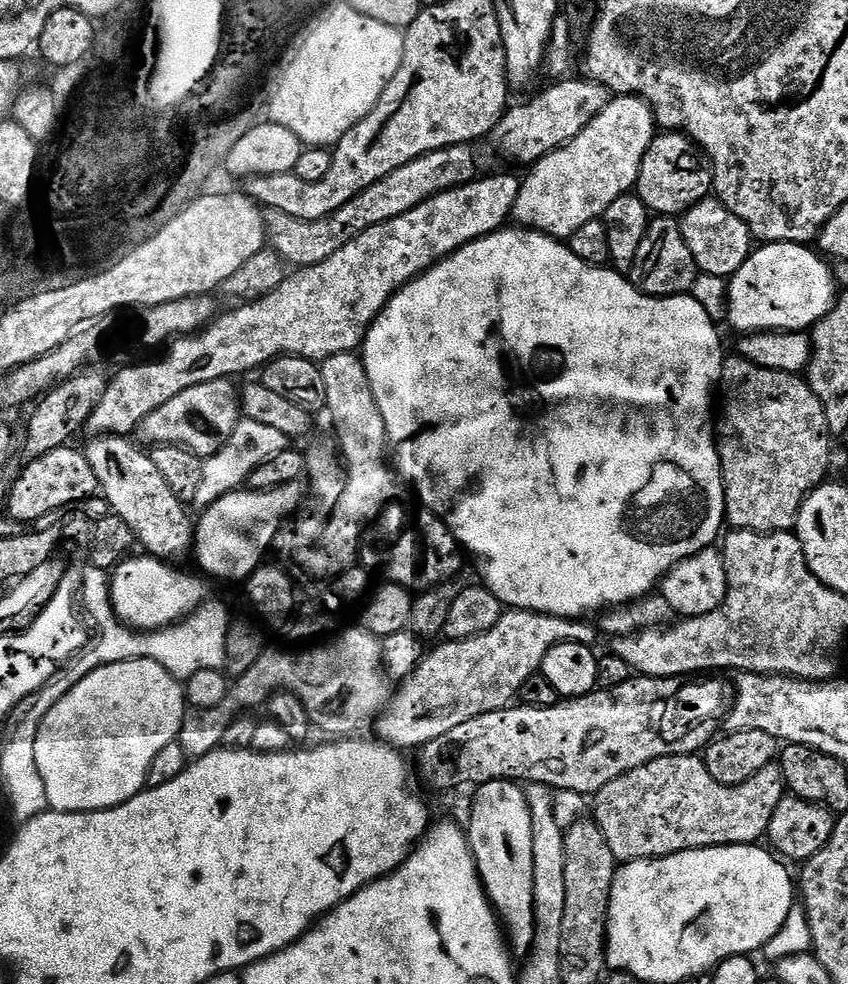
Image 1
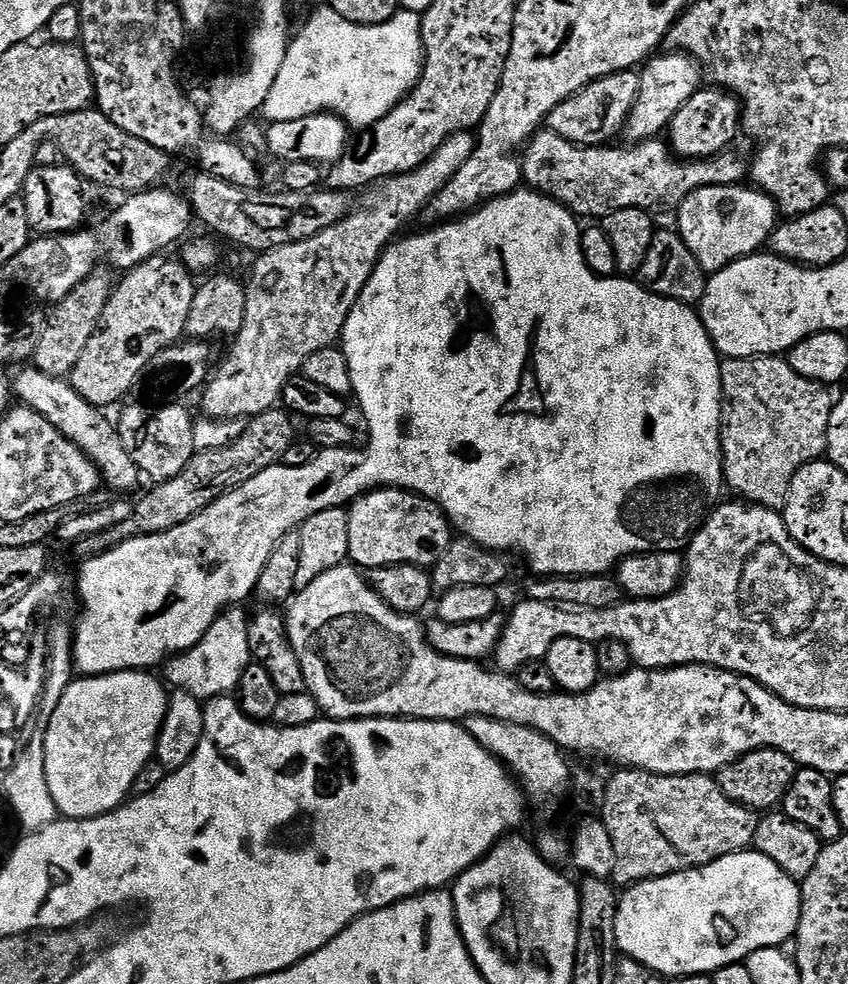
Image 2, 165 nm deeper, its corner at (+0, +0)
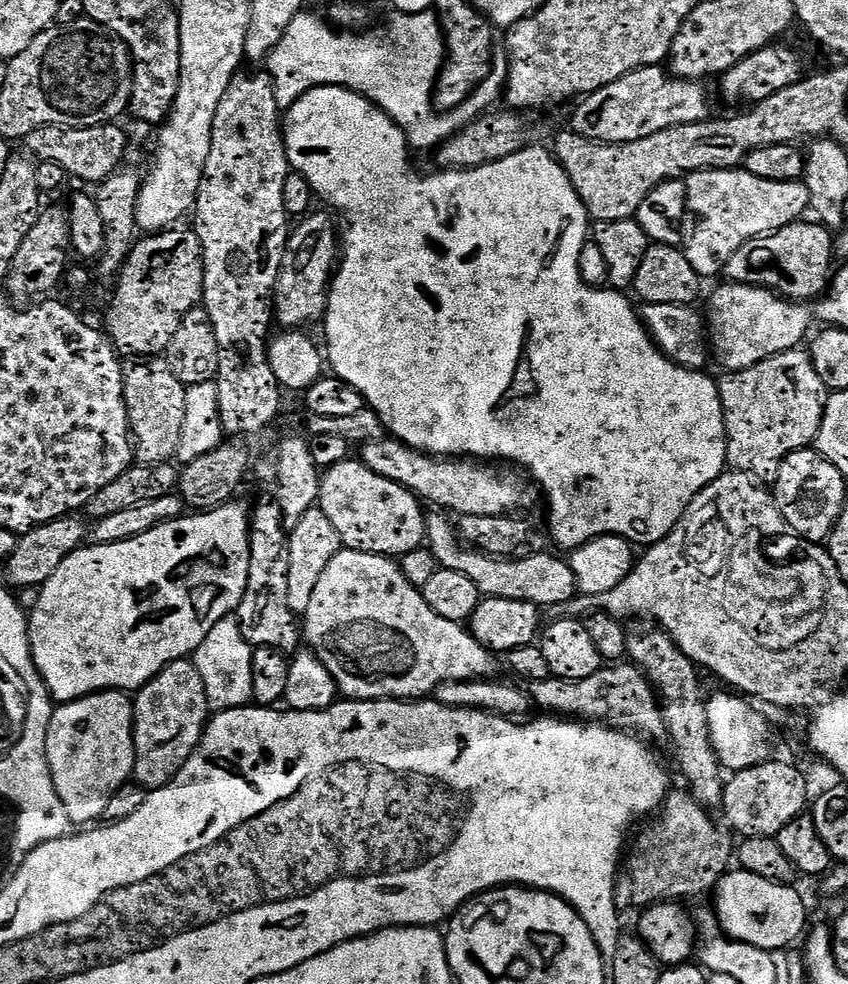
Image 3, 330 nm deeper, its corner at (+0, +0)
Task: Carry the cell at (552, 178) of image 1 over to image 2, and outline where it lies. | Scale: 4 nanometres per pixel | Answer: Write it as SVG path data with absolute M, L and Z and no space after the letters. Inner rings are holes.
M672 50L667 54L669 56L653 55L639 73L638 98L634 102L626 125L626 136L629 136L629 141L639 142L659 137L667 129L674 114L682 110L686 98L693 96L702 86L702 73L691 56L679 50Z

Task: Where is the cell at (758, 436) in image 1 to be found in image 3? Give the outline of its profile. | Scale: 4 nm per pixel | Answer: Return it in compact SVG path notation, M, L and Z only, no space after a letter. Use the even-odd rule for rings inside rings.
M802 351L774 354L754 366L744 368L741 372L725 371L724 377L719 377L724 429L728 431L729 457L736 458L739 452L744 456L756 456L756 464L762 471L775 474L779 472L781 462L790 453L815 445L829 393L824 387L822 378L818 378L818 370L814 370L811 355L807 351Z

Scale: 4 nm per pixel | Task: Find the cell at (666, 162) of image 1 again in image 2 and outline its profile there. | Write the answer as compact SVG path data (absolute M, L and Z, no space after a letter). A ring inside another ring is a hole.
M701 86L678 114L669 122L666 129L666 143L673 156L681 160L705 160L720 152L727 152L733 147L732 139L736 128L742 124L742 109L739 100L722 88Z

